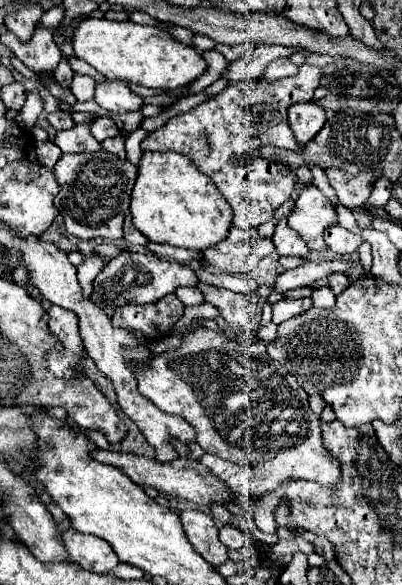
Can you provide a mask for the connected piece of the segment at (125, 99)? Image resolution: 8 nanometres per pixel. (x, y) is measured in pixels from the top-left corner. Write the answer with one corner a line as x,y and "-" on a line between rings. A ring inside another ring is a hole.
102,82
102,84
98,84
94,100
100,108
106,108
112,112
138,110
142,106
142,98
138,94
134,94
124,82

